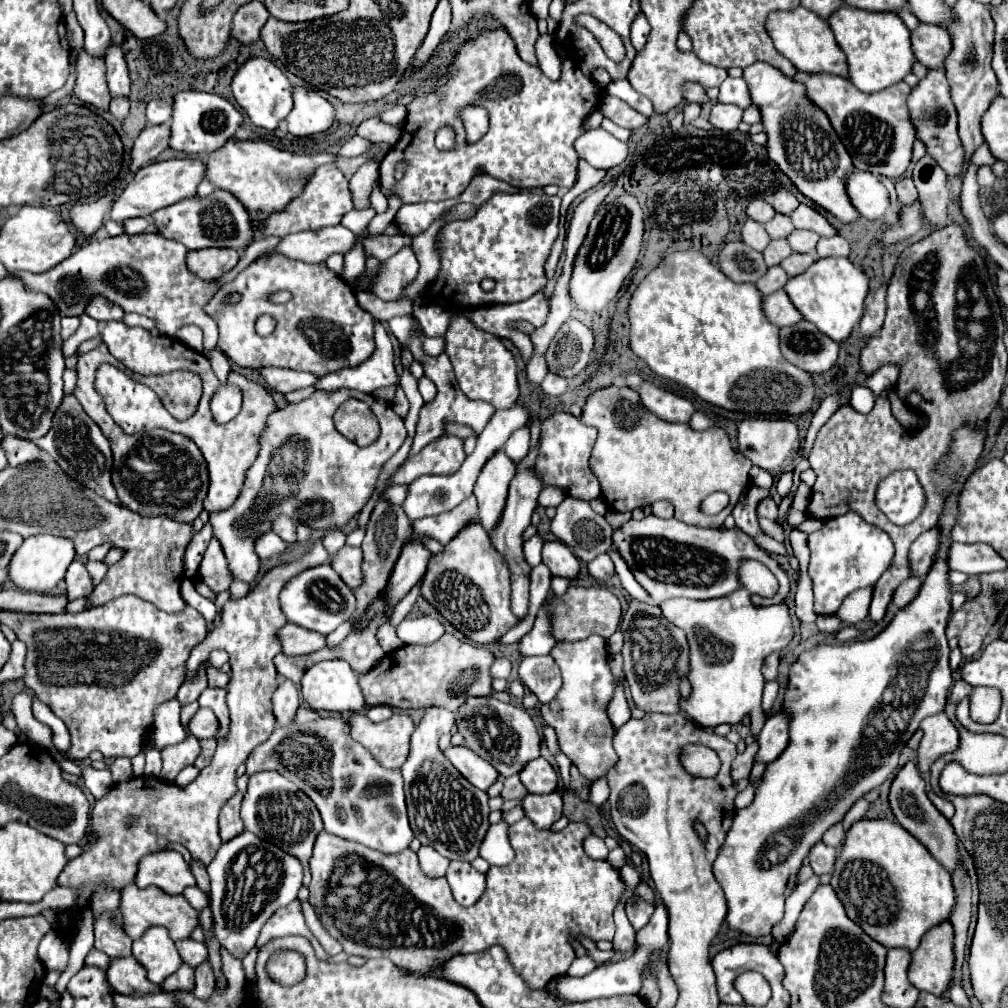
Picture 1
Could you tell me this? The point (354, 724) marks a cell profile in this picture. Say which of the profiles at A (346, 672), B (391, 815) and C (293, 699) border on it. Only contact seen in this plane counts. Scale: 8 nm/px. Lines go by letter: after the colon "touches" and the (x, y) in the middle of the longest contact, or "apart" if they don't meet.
A: touches (354, 711)
B: touches (367, 749)
C: apart

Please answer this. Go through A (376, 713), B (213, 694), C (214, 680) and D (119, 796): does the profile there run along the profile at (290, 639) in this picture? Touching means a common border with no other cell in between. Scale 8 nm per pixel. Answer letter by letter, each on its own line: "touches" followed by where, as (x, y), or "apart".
A: apart
B: apart
C: apart
D: touches (277, 638)

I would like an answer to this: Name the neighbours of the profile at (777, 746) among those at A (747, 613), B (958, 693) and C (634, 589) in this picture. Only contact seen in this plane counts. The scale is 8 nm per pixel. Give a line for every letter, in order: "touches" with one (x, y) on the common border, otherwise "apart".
A: touches (757, 742)
B: apart
C: apart

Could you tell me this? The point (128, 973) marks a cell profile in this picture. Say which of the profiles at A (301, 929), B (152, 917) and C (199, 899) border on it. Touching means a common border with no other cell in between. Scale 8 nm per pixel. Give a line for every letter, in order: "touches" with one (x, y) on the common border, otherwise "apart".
A: apart
B: apart
C: apart

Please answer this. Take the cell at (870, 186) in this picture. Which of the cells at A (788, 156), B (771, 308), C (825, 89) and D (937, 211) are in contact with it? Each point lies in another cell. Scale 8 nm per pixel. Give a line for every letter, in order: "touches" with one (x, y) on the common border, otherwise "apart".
A: touches (848, 195)
B: apart
C: touches (866, 171)
D: apart

